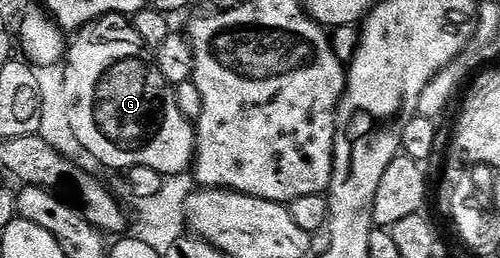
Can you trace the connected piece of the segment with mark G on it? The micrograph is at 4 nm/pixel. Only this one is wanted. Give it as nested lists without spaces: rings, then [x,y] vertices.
[[[93,25],[83,26],[81,30],[73,35],[72,41],[69,43],[64,59],[64,67],[66,66],[66,75],[62,78],[62,98],[66,101],[66,118],[70,121],[70,130],[74,133],[74,138],[99,162],[102,166],[111,166],[114,170],[125,172],[136,168],[152,168],[156,172],[160,172],[164,176],[170,174],[182,174],[191,169],[194,152],[196,149],[196,130],[192,125],[191,119],[186,118],[174,99],[175,87],[164,80],[164,76],[160,72],[160,68],[152,61],[152,54],[147,47],[143,46],[137,38],[127,36],[127,38],[101,38],[100,35],[94,34],[95,27]]]

